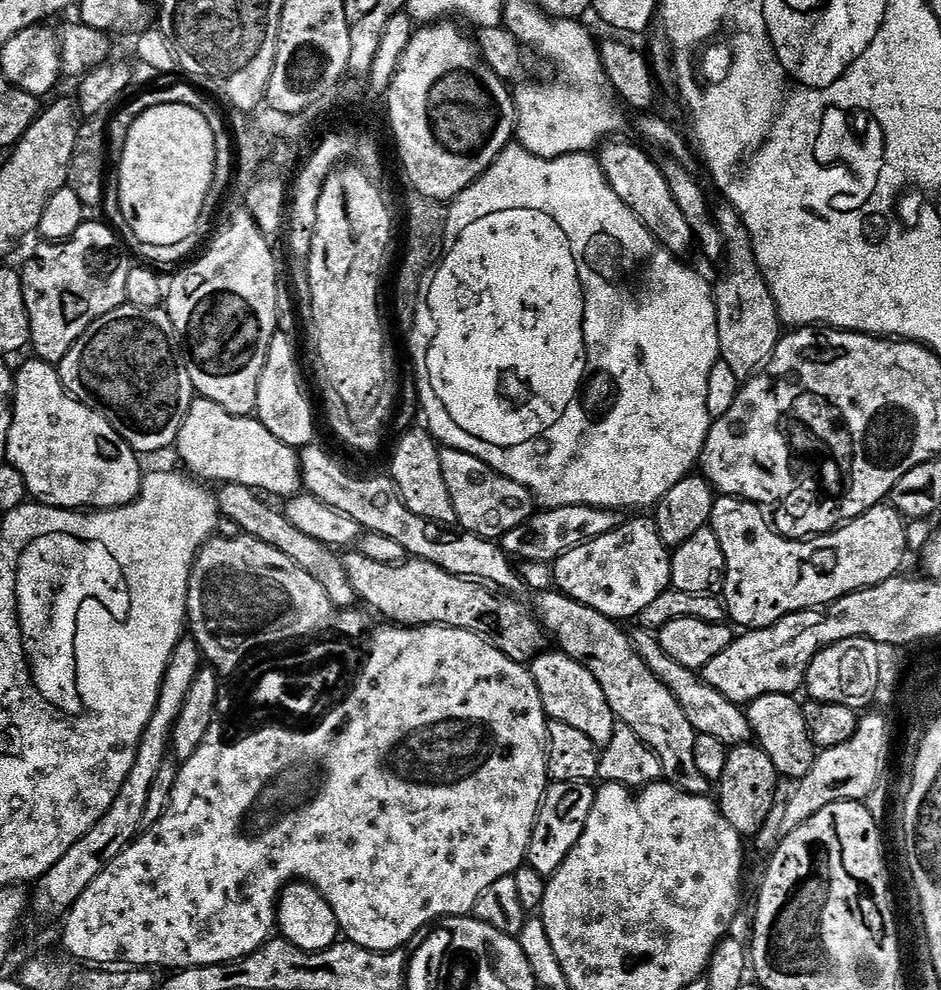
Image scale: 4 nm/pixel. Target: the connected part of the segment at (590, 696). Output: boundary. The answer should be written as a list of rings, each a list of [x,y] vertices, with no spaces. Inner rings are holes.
[[[559,650],[541,652],[531,661],[530,671],[542,694],[544,713],[548,715],[549,721],[557,720],[566,722],[566,726],[574,726],[580,733],[586,734],[586,738],[590,738],[590,742],[594,742],[597,748],[604,749],[606,742],[610,742],[618,721],[610,710],[606,694],[602,694],[602,686],[598,686],[594,674],[590,674],[586,666]]]

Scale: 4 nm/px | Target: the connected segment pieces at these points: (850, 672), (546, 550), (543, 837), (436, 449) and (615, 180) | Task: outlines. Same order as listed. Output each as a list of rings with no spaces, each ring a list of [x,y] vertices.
[[[855,636],[823,648],[817,652],[808,668],[807,695],[818,702],[834,702],[838,706],[864,710],[863,708],[875,698],[876,692],[881,691],[880,652],[881,645],[875,644],[867,636]]]
[[[558,506],[544,508],[532,513],[522,526],[514,526],[514,530],[500,537],[498,543],[509,556],[517,561],[542,562],[552,564],[564,552],[574,550],[594,538],[602,538],[602,534],[610,534],[610,530],[620,527],[622,516],[619,511],[594,506]]]
[[[552,782],[540,804],[540,813],[536,816],[536,825],[532,831],[532,841],[528,847],[527,867],[538,870],[538,874],[550,877],[566,862],[566,858],[586,830],[590,810],[594,806],[596,788],[591,783]]]
[[[420,428],[410,429],[397,442],[390,469],[392,481],[396,483],[406,506],[414,510],[414,514],[434,520],[437,524],[455,525],[454,502],[450,498],[450,490],[446,490],[446,478],[442,478],[441,445],[431,432]]]
[[[619,140],[605,143],[599,149],[603,179],[612,187],[614,194],[626,202],[628,209],[638,217],[641,225],[648,229],[651,239],[661,248],[677,254],[690,251],[694,248],[694,237],[678,202],[674,202],[674,194],[670,194],[670,186],[666,186],[663,167],[659,163],[655,164],[639,143],[627,144],[626,141]]]

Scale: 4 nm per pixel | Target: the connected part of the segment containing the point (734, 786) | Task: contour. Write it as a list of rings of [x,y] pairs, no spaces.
[[[749,742],[738,744],[728,749],[726,770],[722,770],[722,778],[718,782],[718,803],[720,812],[738,830],[742,838],[754,838],[762,830],[762,822],[766,822],[770,810],[778,803],[776,791],[780,788],[782,777],[780,771],[770,762],[770,754],[760,749],[759,744]]]

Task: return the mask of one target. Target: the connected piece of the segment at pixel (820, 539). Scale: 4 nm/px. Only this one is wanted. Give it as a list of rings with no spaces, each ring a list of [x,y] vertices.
[[[719,495],[712,511],[710,527],[714,534],[718,534],[718,542],[722,542],[722,552],[726,554],[726,582],[722,597],[726,612],[731,623],[741,624],[744,630],[770,628],[783,616],[820,610],[852,592],[878,586],[897,575],[903,569],[900,567],[904,564],[904,556],[909,555],[905,517],[888,502],[874,505],[858,518],[822,536],[789,540],[776,531],[773,521],[759,504],[739,500],[737,496]]]

